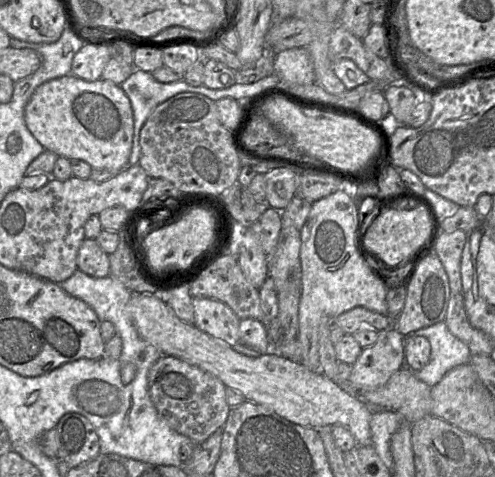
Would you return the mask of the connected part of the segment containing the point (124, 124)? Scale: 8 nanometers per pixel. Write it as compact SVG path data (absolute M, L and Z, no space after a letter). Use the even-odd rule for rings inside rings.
M71 73L36 88L24 110L28 130L45 150L68 160L82 160L95 169L118 173L128 166L134 119L123 89L109 80L86 81Z

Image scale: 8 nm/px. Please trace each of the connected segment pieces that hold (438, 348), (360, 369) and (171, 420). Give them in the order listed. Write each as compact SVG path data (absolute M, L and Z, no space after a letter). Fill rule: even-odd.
M445 321L419 329L408 336L425 337L431 346L428 363L415 376L430 387L435 386L451 369L469 363L468 346L455 337Z
M395 328L377 332L378 338L374 345L362 349L352 365L349 380L355 385L380 387L403 366L405 336Z
M162 356L152 365L148 386L150 399L160 418L196 444L222 428L231 410L226 401L226 386L219 379L174 356Z

